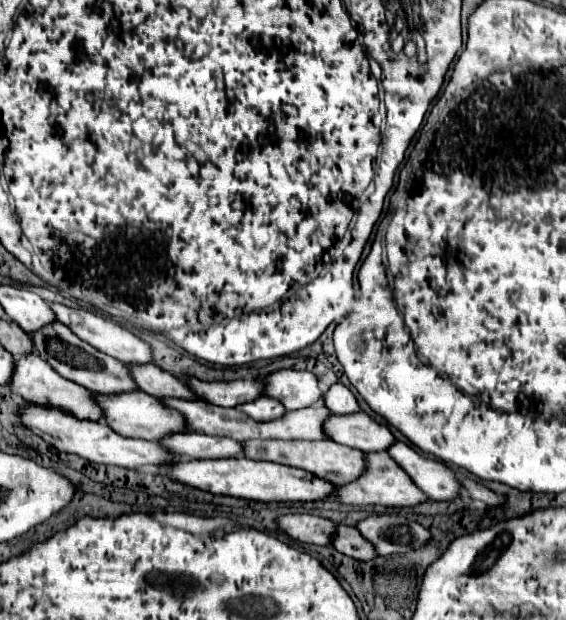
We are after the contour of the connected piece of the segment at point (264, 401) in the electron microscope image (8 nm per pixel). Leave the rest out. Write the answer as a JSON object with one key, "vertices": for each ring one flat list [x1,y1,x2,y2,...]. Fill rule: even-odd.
{"vertices":[[262,396,254,402,246,402,246,404,240,404,238,410,246,412,252,420,258,420,258,422,268,422,268,420,276,420,278,416,282,416,286,412,286,408,282,406,280,400,274,400,270,396]]}

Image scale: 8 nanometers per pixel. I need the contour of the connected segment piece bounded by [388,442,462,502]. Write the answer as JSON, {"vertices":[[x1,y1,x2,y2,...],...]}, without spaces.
{"vertices":[[396,442,388,448,388,454,410,474,414,484,422,488,428,496,434,496,436,502,450,502,462,496,462,484,456,472,440,460,418,454,412,446]]}

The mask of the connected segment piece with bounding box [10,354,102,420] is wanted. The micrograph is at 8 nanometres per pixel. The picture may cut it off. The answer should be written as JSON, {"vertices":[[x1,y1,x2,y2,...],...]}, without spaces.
{"vertices":[[28,354,28,356,22,356,16,360,16,372,12,376,10,390,14,394,24,396,32,404,42,404,46,408,48,406,58,408,58,410,64,410,68,414,74,414,80,420,102,420,102,408,100,408,94,392,82,388,76,382,62,378,58,372,54,372,54,368,50,368,50,364,46,364,36,354]]}

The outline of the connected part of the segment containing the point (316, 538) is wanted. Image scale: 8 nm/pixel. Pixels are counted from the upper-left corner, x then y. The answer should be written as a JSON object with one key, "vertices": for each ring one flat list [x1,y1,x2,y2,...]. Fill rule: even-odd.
{"vertices":[[288,514,278,518,278,524,294,540,316,546,330,546,336,532,336,524,332,520,312,514]]}

